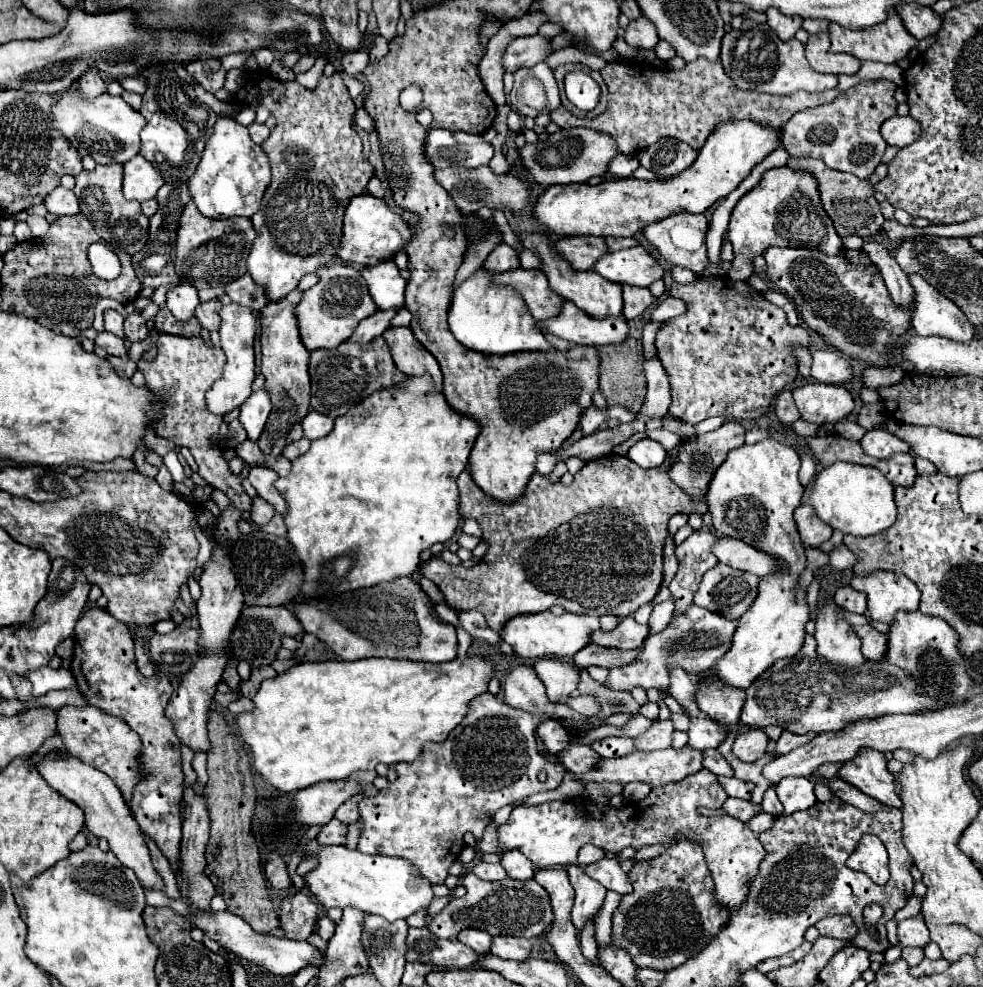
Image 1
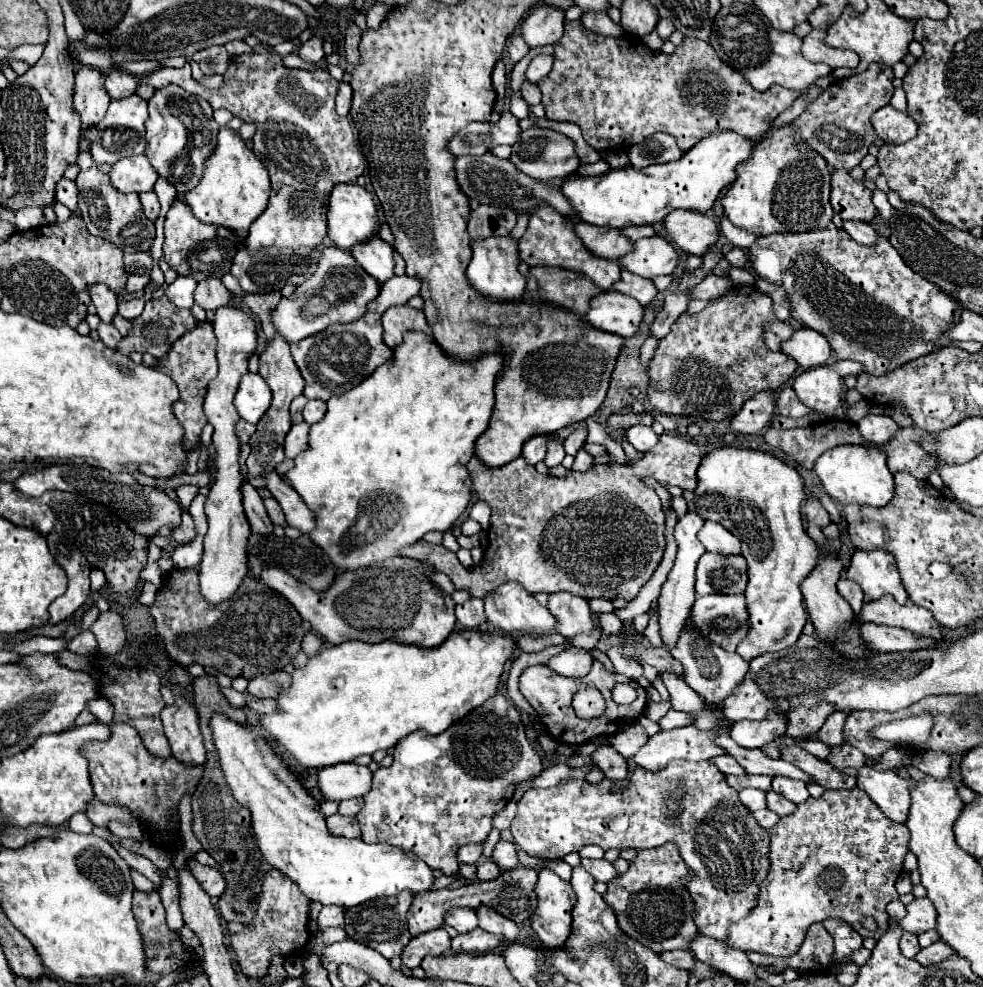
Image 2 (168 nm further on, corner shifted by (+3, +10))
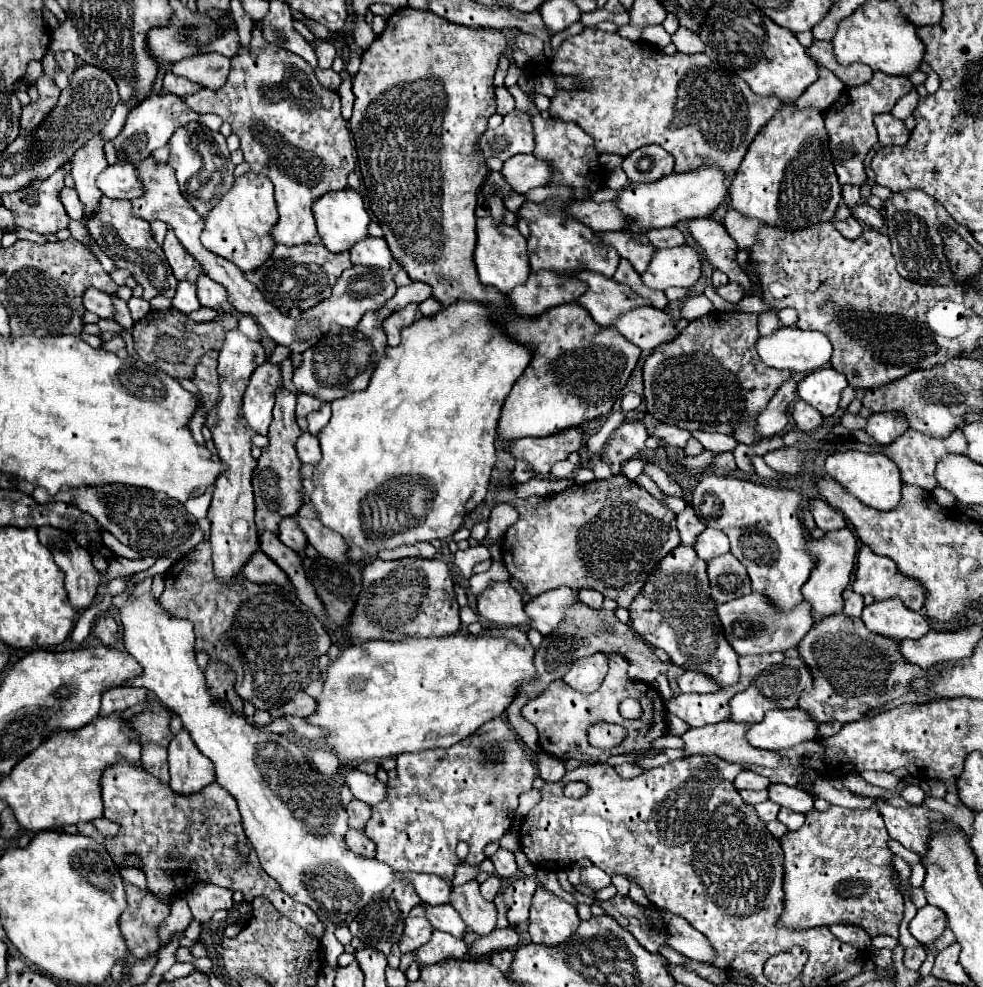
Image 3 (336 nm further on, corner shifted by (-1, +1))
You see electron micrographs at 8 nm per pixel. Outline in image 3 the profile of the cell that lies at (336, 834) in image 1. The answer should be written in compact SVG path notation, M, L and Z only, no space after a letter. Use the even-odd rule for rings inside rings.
M348 829L348 833L346 833L346 843L348 843L348 847L350 847L356 855L360 855L360 857L366 857L366 859L376 857L376 845L364 835L364 831Z

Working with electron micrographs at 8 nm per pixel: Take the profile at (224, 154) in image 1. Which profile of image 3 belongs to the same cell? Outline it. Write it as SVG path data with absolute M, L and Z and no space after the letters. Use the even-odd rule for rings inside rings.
M246 173L234 181L234 187L206 217L206 227L202 231L202 245L248 273L258 269L266 261L266 257L270 257L276 245L270 233L276 223L278 223L278 211L274 203L272 183L266 181L266 177L262 175Z

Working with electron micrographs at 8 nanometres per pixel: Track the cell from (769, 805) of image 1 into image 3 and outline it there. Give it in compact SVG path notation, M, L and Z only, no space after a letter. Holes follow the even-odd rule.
M782 807L780 813L778 813L778 821L782 821L790 831L796 831L796 829L800 829L804 825L804 815Z

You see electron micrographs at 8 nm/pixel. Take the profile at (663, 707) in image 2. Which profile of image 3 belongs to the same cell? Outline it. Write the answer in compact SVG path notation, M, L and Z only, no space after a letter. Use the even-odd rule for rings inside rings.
M578 601L578 605L574 605L574 609L570 609L570 613L566 613L566 621L562 621L562 629L558 629L558 633L550 633L550 637L544 637L540 649L536 651L536 657L534 657L534 665L536 665L536 671L538 671L538 679L530 685L522 685L520 689L520 695L512 701L512 705L506 709L506 717L508 717L508 723L512 725L512 729L516 731L516 735L520 737L520 741L526 743L526 747L534 753L540 751L538 747L538 731L532 723L528 723L520 709L522 705L536 697L538 693L542 693L546 689L546 685L550 685L554 679L560 679L564 677L568 671L570 671L570 665L576 661L576 659L582 659L582 657L588 657L588 655L594 655L594 653L620 653L628 659L630 663L630 677L636 679L636 681L644 681L644 683L654 683L656 677L660 673L666 673L666 679L668 679L670 687L674 690L673 697L677 697L680 694L679 687L676 679L686 673L684 667L678 667L674 665L672 661L666 661L662 663L654 651L644 643L644 639L640 639L640 635L636 631L632 631L628 625L624 625L622 621L618 621L618 617L614 615L614 611L606 611L606 609L590 609L588 605L582 605Z

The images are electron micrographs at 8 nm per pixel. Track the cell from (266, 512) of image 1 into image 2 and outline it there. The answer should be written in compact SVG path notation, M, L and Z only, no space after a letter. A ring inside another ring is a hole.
M266 498L266 500L264 500L264 506L266 506L266 512L268 512L268 516L270 516L270 520L272 520L274 524L280 524L280 526L286 524L284 514L282 514L282 508L280 508L280 504L278 504L274 498Z

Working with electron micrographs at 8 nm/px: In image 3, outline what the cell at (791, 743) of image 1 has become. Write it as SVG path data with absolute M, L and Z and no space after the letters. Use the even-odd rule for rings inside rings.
M840 613L820 619L798 643L798 653L814 677L812 689L802 693L798 707L808 711L816 723L852 723L864 717L870 709L878 709L892 699L906 695L914 677L946 667L946 663L932 665L930 669L910 665L902 653L898 653L898 645L900 643L890 637L868 631L858 617L846 617Z

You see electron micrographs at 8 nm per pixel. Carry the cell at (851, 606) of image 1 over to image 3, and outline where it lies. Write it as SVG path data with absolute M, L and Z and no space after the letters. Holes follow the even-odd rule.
M846 589L844 591L844 609L842 609L842 613L844 615L850 615L850 617L860 617L862 609L864 609L862 595L854 593L852 589Z

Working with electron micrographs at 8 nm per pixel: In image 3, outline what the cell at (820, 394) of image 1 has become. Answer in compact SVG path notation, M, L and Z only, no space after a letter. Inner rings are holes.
M822 367L810 375L806 375L798 383L798 395L816 407L824 417L830 417L838 409L840 393L846 387L846 377L832 367Z

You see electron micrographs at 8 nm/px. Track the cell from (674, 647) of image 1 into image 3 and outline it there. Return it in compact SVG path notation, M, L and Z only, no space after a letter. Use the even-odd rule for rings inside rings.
M750 593L746 597L738 597L730 603L718 605L718 617L724 627L724 635L728 643L734 647L738 655L756 655L756 653L774 653L774 651L788 651L798 645L798 641L810 631L814 625L810 615L810 603L802 601L792 613L782 613L770 605L770 599L764 593Z

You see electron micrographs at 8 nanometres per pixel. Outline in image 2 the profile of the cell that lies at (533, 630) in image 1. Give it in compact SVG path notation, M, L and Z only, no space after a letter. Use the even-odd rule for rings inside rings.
M506 582L502 586L498 586L494 592L490 592L486 598L484 598L484 608L486 608L486 616L488 620L498 626L500 630L504 632L510 632L510 634L550 634L550 632L556 632L556 626L558 626L558 620L554 620L554 616L550 614L550 610L542 604L538 604L538 600L528 594L526 590L522 590L520 584L514 584L514 582Z

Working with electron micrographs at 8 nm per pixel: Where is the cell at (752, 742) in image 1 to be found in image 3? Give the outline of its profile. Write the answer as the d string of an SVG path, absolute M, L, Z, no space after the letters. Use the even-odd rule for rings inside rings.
M774 709L766 713L764 721L752 725L746 733L750 745L768 751L794 747L816 737L818 723L802 709Z

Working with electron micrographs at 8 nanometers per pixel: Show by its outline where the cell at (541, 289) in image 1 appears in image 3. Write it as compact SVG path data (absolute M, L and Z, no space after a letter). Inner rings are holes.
M580 271L576 277L588 283L588 291L578 299L578 303L602 327L614 325L614 321L630 309L650 305L650 301L646 301L644 297L638 297L628 285L616 283L614 279L602 277L600 273Z

